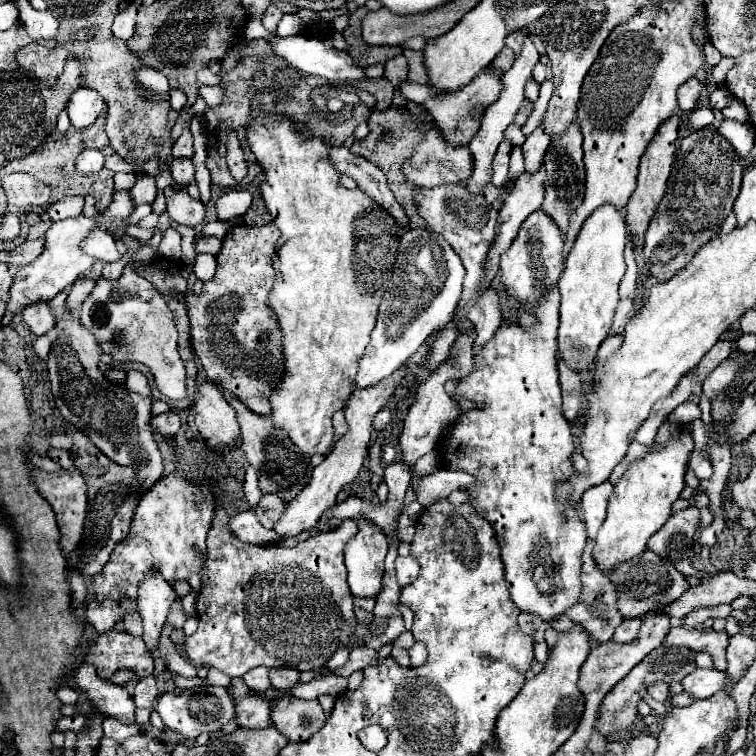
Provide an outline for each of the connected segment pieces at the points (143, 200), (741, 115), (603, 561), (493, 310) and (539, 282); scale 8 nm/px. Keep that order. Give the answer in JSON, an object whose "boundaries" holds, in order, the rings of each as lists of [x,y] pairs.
{"boundaries":[[[[138,176],[136,184],[131,189],[130,194],[134,202],[135,207],[141,204],[152,204],[158,196],[158,188],[156,188],[156,182],[152,176]]],[[[728,94],[728,104],[722,108],[722,114],[724,118],[730,118],[730,120],[738,120],[738,122],[750,122],[750,116],[748,116],[748,110],[742,102],[736,100],[736,96]]],[[[678,428],[666,444],[652,444],[646,456],[632,462],[622,478],[614,484],[608,502],[608,516],[598,530],[594,546],[594,560],[602,572],[612,572],[620,564],[630,562],[646,552],[646,540],[670,518],[672,502],[680,498],[680,492],[686,486],[684,474],[692,450],[692,434],[686,428]]],[[[490,288],[482,294],[484,298],[480,300],[480,304],[476,304],[476,308],[472,308],[468,312],[472,324],[476,326],[476,342],[474,342],[474,352],[478,352],[480,344],[488,342],[492,338],[492,334],[498,330],[498,326],[502,324],[502,314],[500,314],[500,296],[496,288]]],[[[542,210],[532,212],[526,222],[522,224],[522,230],[518,232],[516,240],[512,242],[510,250],[502,254],[500,258],[500,270],[502,270],[502,284],[506,292],[514,298],[518,298],[524,304],[536,304],[540,296],[554,286],[554,282],[560,278],[562,272],[562,250],[564,238],[560,228],[546,216]]]]}

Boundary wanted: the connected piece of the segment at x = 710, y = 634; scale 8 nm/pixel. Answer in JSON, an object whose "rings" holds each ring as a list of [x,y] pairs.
{"rings":[[[670,628],[664,644],[668,646],[688,646],[698,652],[706,652],[712,656],[716,668],[726,672],[726,646],[730,634],[726,630],[716,632],[712,628],[706,630],[684,630],[684,628]]]}

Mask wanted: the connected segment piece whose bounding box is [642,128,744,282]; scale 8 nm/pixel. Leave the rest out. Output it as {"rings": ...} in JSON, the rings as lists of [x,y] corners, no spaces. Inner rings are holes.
{"rings":[[[714,128],[694,130],[688,138],[682,140],[672,164],[666,194],[660,200],[654,218],[650,220],[652,224],[648,226],[644,236],[644,260],[650,274],[658,282],[670,280],[676,270],[684,268],[692,260],[696,250],[704,246],[706,240],[718,234],[724,218],[732,212],[734,200],[740,192],[742,174],[744,168],[740,166],[734,148]],[[664,208],[670,208],[670,212],[674,212],[674,216],[666,218],[668,222],[662,222]]]}

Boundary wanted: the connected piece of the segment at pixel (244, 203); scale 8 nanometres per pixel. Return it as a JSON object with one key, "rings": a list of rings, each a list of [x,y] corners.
{"rings":[[[228,190],[215,204],[219,220],[244,224],[244,214],[252,204],[252,194],[248,190]]]}

